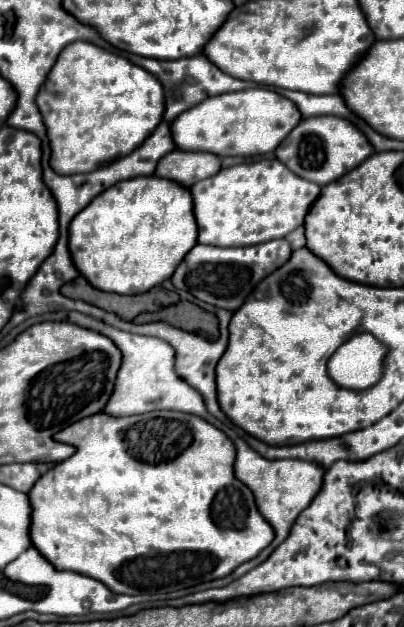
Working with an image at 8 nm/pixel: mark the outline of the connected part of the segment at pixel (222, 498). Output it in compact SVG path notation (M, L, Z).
M155 410L147 414L137 414L137 416L111 416L107 412L99 412L95 416L87 416L63 430L59 430L55 440L71 444L77 448L77 452L67 458L65 462L57 464L53 470L35 484L35 488L29 492L31 498L31 542L39 552L51 560L59 570L73 570L91 578L101 580L111 592L117 594L157 594L159 590L163 592L175 592L181 588L189 588L201 582L209 582L215 578L225 578L229 576L239 564L245 560L253 560L263 548L271 544L273 528L263 520L259 510L255 508L255 496L253 492L235 478L233 464L235 464L235 446L231 438L215 428L213 424L207 424L207 420L201 420L199 416L191 416L185 412L173 412L173 410Z

